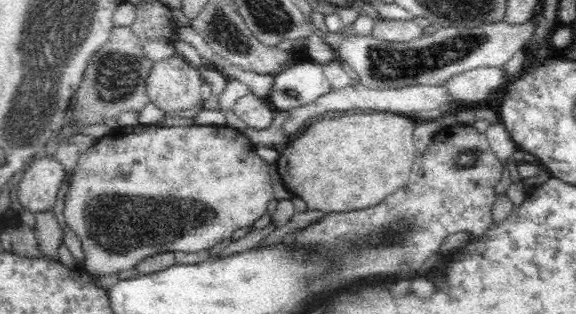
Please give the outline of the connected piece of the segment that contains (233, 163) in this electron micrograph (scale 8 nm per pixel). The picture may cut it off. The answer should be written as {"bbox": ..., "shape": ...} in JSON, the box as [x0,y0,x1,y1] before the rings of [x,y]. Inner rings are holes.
{"bbox":[64,123,274,277],"shape":[[[193,123],[189,127],[159,127],[159,126],[133,126],[133,127],[123,127],[117,131],[114,126],[111,131],[101,138],[99,141],[96,141],[89,149],[81,154],[81,157],[78,159],[77,165],[74,167],[70,189],[67,192],[65,197],[65,206],[64,206],[64,220],[66,225],[70,227],[71,231],[75,232],[75,235],[79,238],[82,245],[82,251],[85,255],[84,262],[79,265],[81,271],[89,274],[91,277],[97,276],[108,276],[111,274],[119,274],[122,271],[127,271],[128,269],[135,268],[141,261],[147,259],[147,257],[153,257],[153,255],[159,255],[159,253],[167,253],[167,251],[183,251],[183,253],[195,253],[195,251],[203,251],[208,248],[212,248],[221,242],[224,239],[232,237],[232,233],[237,231],[237,228],[241,229],[247,226],[253,225],[260,217],[265,215],[267,211],[267,203],[274,199],[273,197],[273,183],[271,182],[271,176],[268,172],[268,164],[261,159],[257,154],[256,146],[250,142],[244,134],[242,134],[237,128],[231,128],[227,125],[225,126],[195,126]]]}

